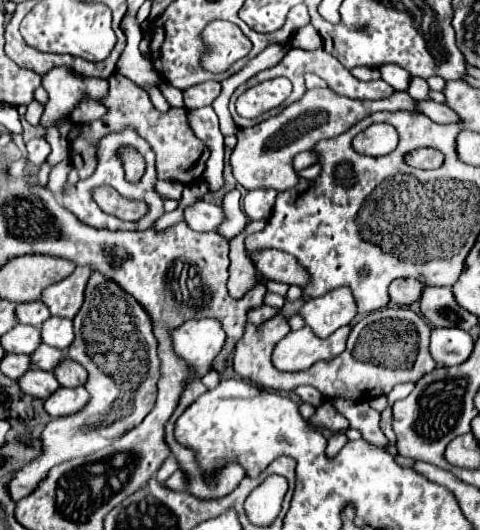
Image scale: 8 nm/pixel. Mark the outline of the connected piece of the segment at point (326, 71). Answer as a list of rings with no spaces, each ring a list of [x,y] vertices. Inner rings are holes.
[[[291,46],[291,48],[287,50],[287,54],[283,56],[283,60],[281,60],[277,66],[273,66],[273,68],[267,68],[267,70],[259,72],[257,76],[253,76],[233,92],[229,101],[229,110],[231,112],[231,116],[233,116],[233,120],[235,120],[235,124],[237,124],[239,128],[251,128],[251,126],[255,126],[255,124],[259,122],[259,118],[255,118],[255,120],[245,120],[245,118],[241,118],[241,116],[235,112],[235,102],[237,101],[239,94],[241,94],[245,88],[251,88],[251,86],[255,86],[257,82],[263,82],[263,80],[267,80],[267,78],[285,76],[285,78],[289,78],[289,80],[291,80],[291,84],[293,84],[293,92],[291,92],[291,96],[289,96],[289,98],[287,98],[287,102],[285,102],[285,106],[289,106],[289,104],[293,104],[295,100],[299,100],[299,98],[305,94],[305,82],[303,82],[303,76],[305,76],[307,72],[313,72],[318,75],[327,83],[327,86],[330,89],[336,91],[335,93],[355,100],[377,100],[383,98],[383,96],[389,96],[389,94],[393,92],[393,88],[391,88],[389,84],[385,84],[383,80],[375,80],[375,82],[361,82],[361,80],[353,78],[353,76],[351,76],[351,72],[347,70],[335,57],[327,53],[323,47],[319,48],[319,50],[315,50],[315,52],[307,52],[307,50],[301,50],[301,48],[293,48],[293,46]]]

